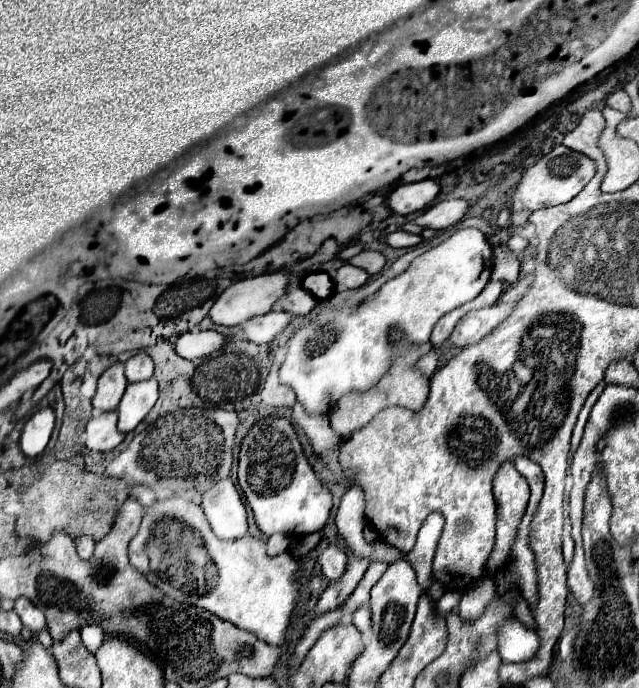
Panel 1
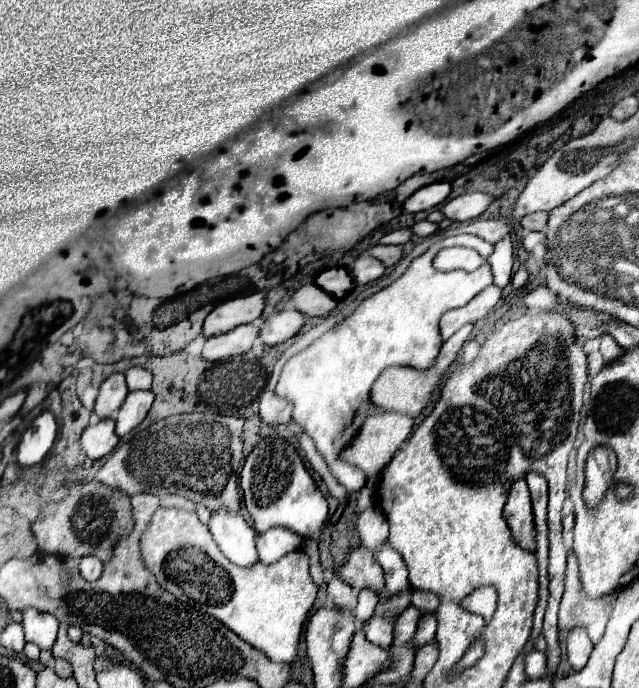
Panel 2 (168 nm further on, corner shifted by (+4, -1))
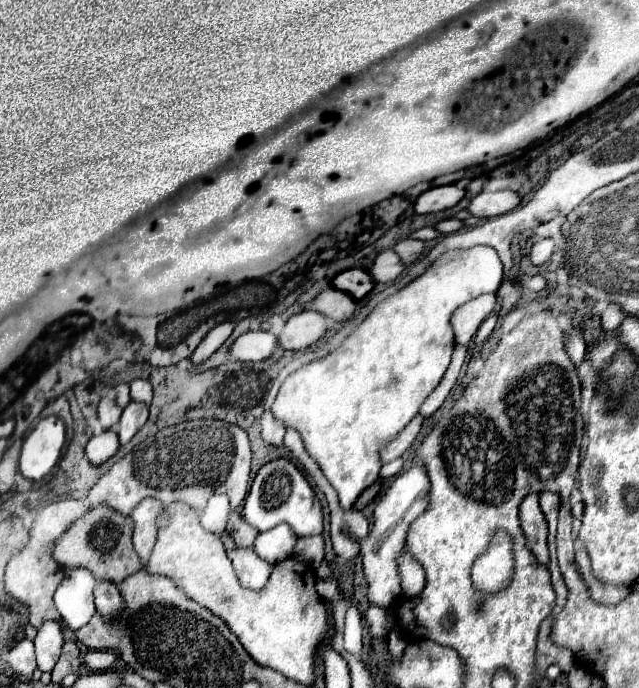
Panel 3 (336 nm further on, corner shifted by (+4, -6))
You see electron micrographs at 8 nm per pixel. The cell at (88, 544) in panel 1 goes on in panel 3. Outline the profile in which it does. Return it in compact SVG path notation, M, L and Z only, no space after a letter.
M105 579L97 581L93 595L95 595L97 611L103 613L103 617L107 621L113 621L119 615L119 609L123 607L123 599L121 599L117 585L111 581L105 581Z

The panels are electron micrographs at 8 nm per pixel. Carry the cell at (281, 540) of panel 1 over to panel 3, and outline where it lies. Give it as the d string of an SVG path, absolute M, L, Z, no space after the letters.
M277 525L271 531L259 533L253 547L255 547L255 553L261 559L275 565L275 563L279 563L279 561L293 555L295 543L297 543L295 533L291 533L291 529L287 529L287 525Z

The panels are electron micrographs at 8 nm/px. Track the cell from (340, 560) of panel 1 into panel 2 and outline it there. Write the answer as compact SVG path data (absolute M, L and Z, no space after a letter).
M337 576L331 578L331 582L327 584L327 598L335 604L335 608L339 610L353 610L357 604L357 596L353 596L351 586L347 586L345 582L341 582Z

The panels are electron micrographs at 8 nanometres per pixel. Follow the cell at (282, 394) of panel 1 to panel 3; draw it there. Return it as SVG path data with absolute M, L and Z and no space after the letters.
M267 409L261 417L261 435L265 443L269 445L281 445L285 435L285 425L273 417L273 413Z

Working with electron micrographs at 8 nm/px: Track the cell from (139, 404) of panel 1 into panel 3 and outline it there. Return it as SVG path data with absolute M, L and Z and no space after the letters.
M131 401L119 421L119 441L121 445L125 445L127 441L131 441L131 437L145 425L149 417L149 405L141 403L141 401Z

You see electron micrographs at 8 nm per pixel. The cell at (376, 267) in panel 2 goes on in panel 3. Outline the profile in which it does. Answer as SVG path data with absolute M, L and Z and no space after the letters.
M387 249L387 251L381 251L375 257L375 261L373 261L371 269L369 269L369 275L379 285L379 283L393 281L401 271L403 271L403 265L401 265L399 257L393 253L393 249Z

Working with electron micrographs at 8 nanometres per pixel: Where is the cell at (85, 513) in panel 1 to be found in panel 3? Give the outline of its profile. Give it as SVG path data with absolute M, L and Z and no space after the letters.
M97 505L81 515L61 537L57 537L57 541L53 543L53 559L61 567L87 567L93 571L95 579L119 583L123 581L123 577L129 577L131 573L135 573L135 569L139 569L139 557L131 547L131 533L131 517L125 517L107 505Z

